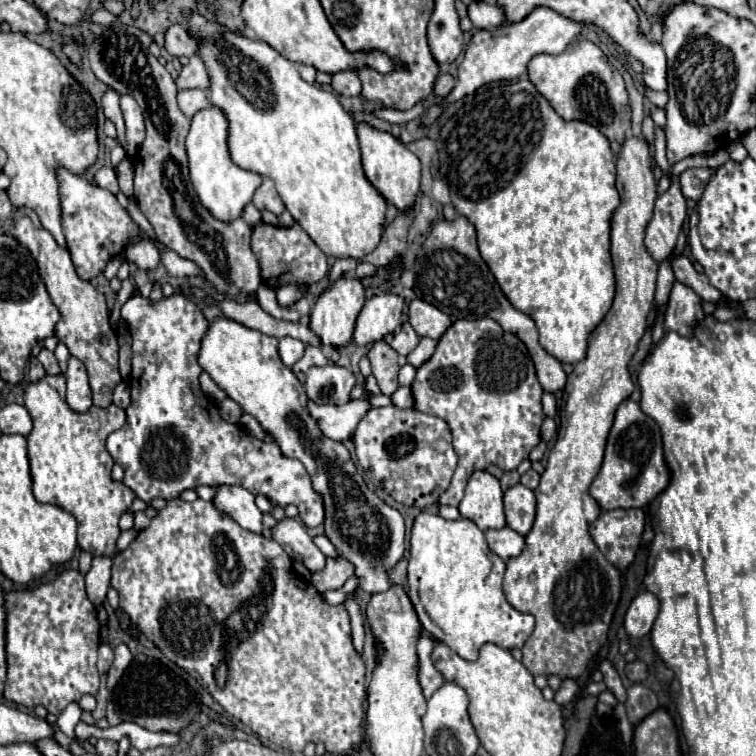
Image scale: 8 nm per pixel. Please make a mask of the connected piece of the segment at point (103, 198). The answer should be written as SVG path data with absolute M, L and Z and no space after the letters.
M65 169L57 171L57 179L61 193L61 219L69 253L79 277L89 281L99 275L105 269L107 261L119 255L125 245L143 239L145 235L129 217L129 213L119 205L117 197L113 197L109 191L87 183L85 177L77 177Z

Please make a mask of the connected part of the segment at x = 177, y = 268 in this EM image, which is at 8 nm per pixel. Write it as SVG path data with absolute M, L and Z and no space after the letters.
M159 247L159 251L161 251L161 261L163 261L163 265L167 267L169 275L175 275L175 277L201 275L199 267L197 267L193 261L179 257L177 253L173 253L173 251L171 251L171 249L167 249L167 247Z

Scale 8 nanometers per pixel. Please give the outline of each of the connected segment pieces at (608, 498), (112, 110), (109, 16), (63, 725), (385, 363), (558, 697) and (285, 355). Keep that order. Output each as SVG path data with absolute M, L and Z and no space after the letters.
M625 399L617 409L601 471L589 487L591 497L605 511L619 507L639 509L663 493L663 489L667 489L667 481L671 481L671 469L667 469L667 461L663 461L663 439L659 425L655 425L655 421L639 409L639 403Z
M107 91L103 95L103 111L105 111L105 117L109 121L113 121L115 127L117 127L117 143L121 147L127 147L125 123L123 123L123 115L121 115L121 109L119 109L119 95L115 91Z
M99 9L99 11L95 11L95 13L91 15L91 21L93 21L93 23L99 23L99 25L113 25L117 19L119 19L119 17L113 15L113 13L109 13L107 9Z
M71 703L71 705L67 705L61 713L59 713L59 717L57 717L57 727L67 735L67 737L75 737L75 733L73 733L73 729L75 729L75 725L79 723L79 719L81 719L81 707L77 705L77 703Z
M377 341L371 345L367 359L371 361L371 369L379 383L381 393L393 395L399 389L397 373L405 365L405 357L401 357L397 351L393 351L385 341Z
M563 679L563 681L561 681L561 687L555 691L555 701L557 701L559 705L569 703L569 701L575 697L577 689L579 689L579 687L577 687L575 681L571 681L571 679Z
M293 337L279 339L279 355L287 367L295 365L295 361L299 361L299 357L303 357L303 351L305 351L305 347L299 339L293 339Z

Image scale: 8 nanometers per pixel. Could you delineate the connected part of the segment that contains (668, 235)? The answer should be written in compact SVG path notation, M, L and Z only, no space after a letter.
M671 177L671 187L655 201L653 219L649 221L645 235L645 247L657 263L673 253L685 217L687 201L679 189L679 177Z

